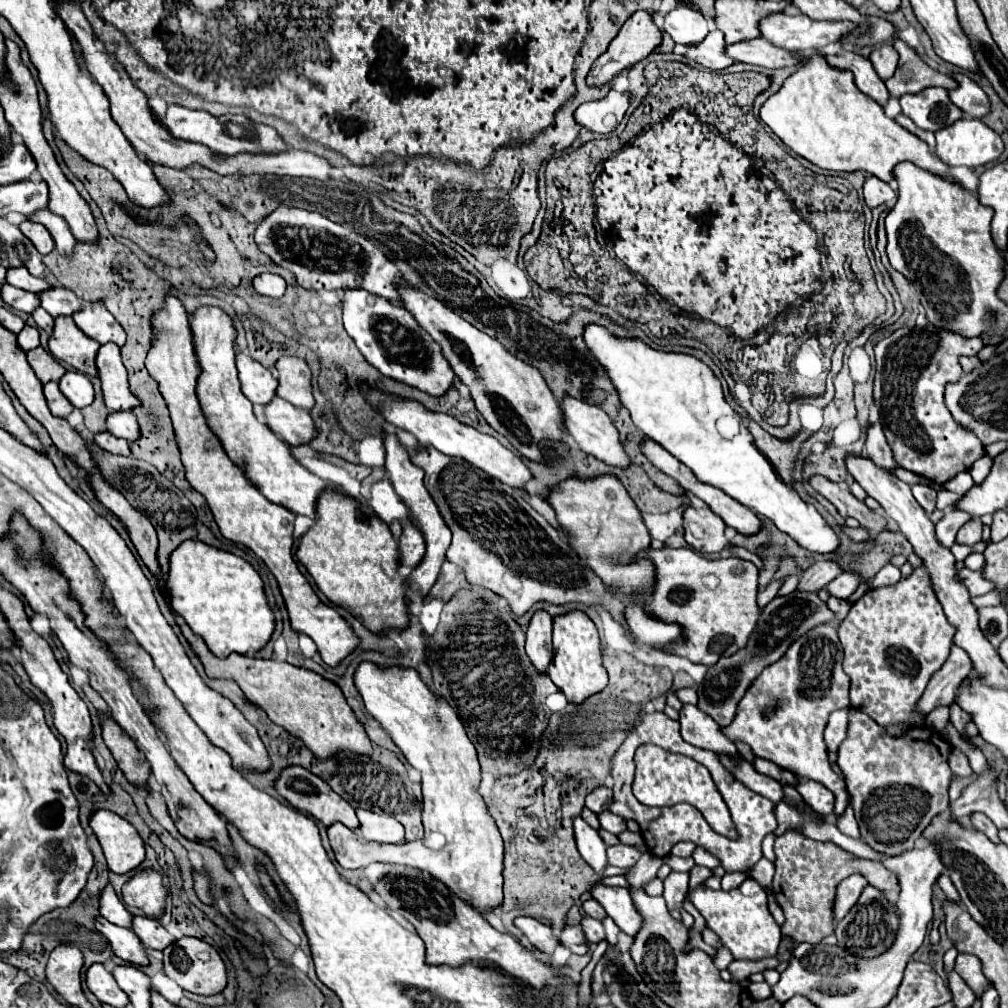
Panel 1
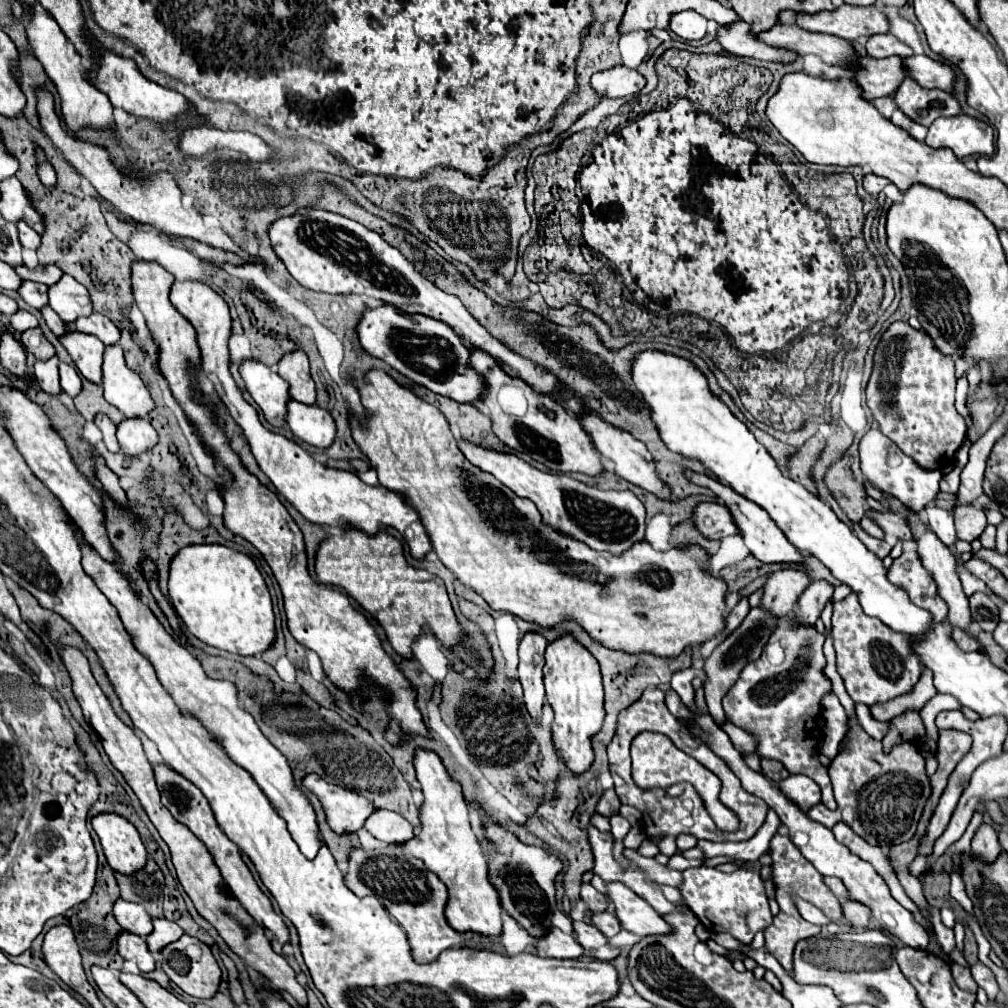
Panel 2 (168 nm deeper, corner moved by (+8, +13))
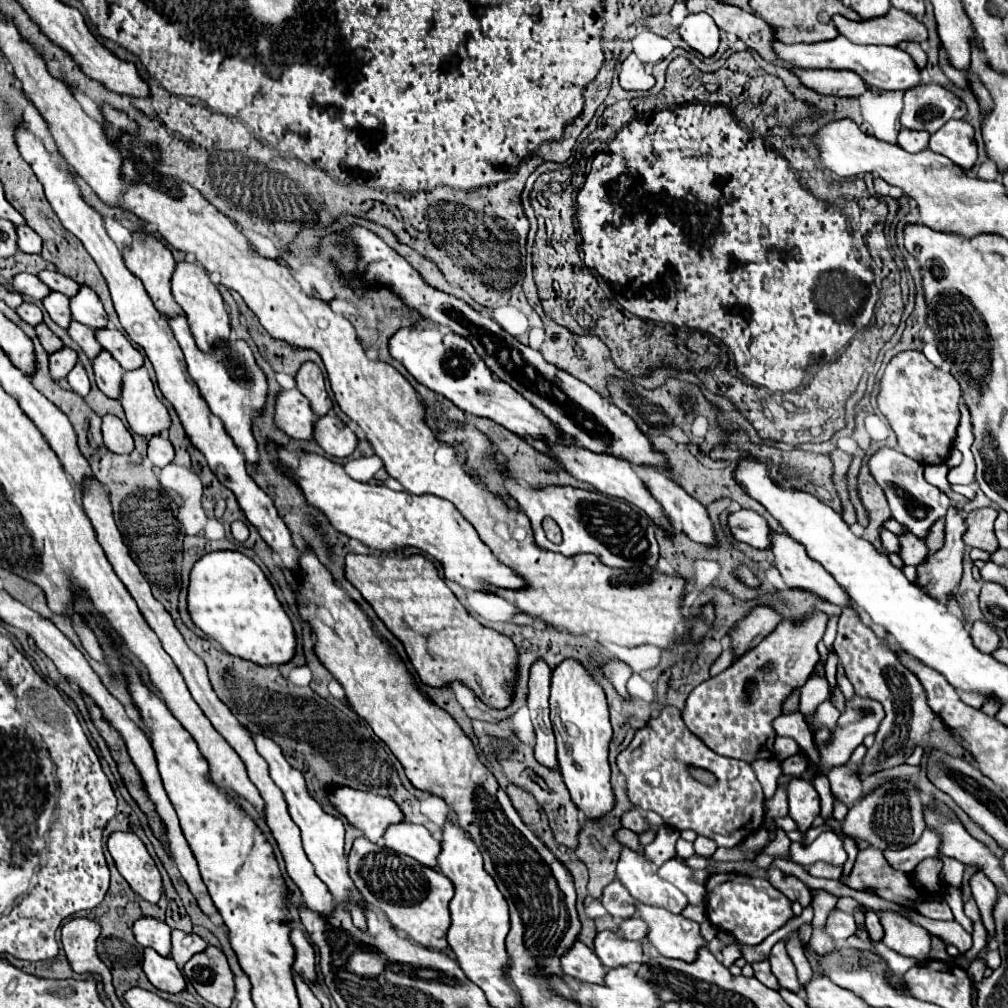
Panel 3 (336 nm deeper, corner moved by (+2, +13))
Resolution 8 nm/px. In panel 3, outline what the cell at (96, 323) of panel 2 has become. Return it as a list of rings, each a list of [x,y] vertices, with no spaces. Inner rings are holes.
[[[99,329],[95,333],[97,333],[97,341],[101,343],[101,347],[109,351],[113,359],[117,359],[125,371],[133,371],[143,365],[143,353],[137,347],[133,347],[133,343],[121,331]]]

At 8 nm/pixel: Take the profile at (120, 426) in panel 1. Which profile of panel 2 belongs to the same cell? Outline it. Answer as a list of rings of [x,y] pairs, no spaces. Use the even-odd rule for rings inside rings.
[[[123,419],[117,425],[117,439],[129,457],[137,457],[155,445],[157,435],[147,419]]]

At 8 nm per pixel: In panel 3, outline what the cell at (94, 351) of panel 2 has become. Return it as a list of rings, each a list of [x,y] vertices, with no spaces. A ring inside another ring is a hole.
[[[101,351],[101,357],[93,361],[93,371],[95,371],[95,383],[97,387],[111,399],[119,399],[121,395],[121,385],[123,385],[123,369],[109,357],[109,353]]]

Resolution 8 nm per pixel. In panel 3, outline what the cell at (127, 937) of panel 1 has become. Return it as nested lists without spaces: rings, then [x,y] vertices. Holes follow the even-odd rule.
[[[145,949],[143,953],[143,971],[149,977],[149,981],[165,993],[183,993],[187,989],[187,981],[183,973],[177,969],[173,959],[161,957],[153,949]]]

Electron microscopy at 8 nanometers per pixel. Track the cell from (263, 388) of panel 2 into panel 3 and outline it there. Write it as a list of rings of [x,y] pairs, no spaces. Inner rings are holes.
[[[281,391],[279,399],[277,399],[277,409],[275,409],[275,423],[293,439],[313,439],[313,431],[315,431],[315,413],[311,411],[311,403],[297,391]]]

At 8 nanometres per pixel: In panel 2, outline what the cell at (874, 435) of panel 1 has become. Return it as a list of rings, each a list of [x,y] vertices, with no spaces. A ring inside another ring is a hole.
[[[871,427],[861,443],[859,443],[859,457],[861,457],[861,469],[867,477],[867,481],[885,491],[891,493],[895,497],[899,497],[899,501],[903,501],[905,505],[909,505],[909,509],[915,509],[917,513],[935,499],[937,491],[939,491],[939,481],[943,477],[941,471],[927,471],[921,469],[911,457],[907,457],[893,441],[889,441],[889,437],[885,437],[877,427]]]

